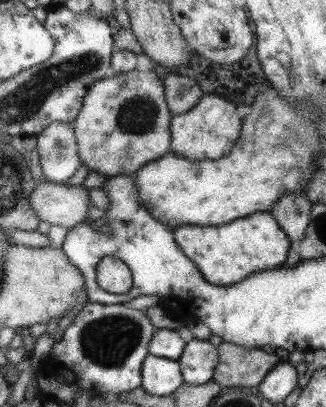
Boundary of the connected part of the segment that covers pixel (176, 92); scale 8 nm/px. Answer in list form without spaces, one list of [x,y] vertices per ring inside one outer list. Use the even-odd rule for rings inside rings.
[[[169,75],[162,80],[165,84],[165,101],[173,116],[193,109],[193,105],[205,94],[197,81],[185,76]]]

